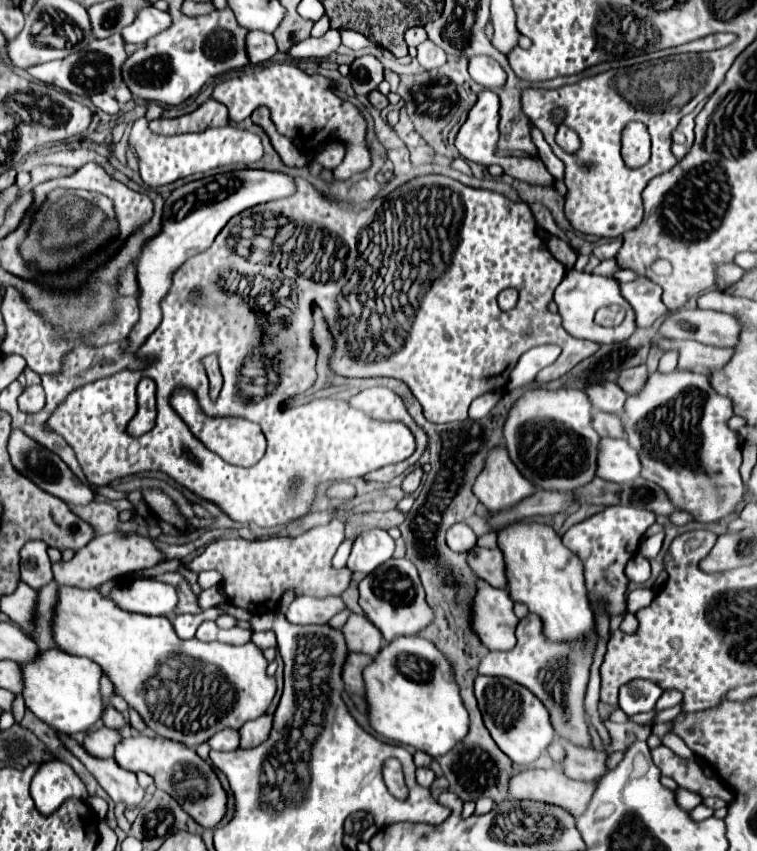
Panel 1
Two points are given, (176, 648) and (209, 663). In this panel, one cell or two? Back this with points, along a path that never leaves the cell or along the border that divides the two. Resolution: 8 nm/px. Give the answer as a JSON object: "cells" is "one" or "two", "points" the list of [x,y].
{"cells":"one","points":[[209,658]]}

